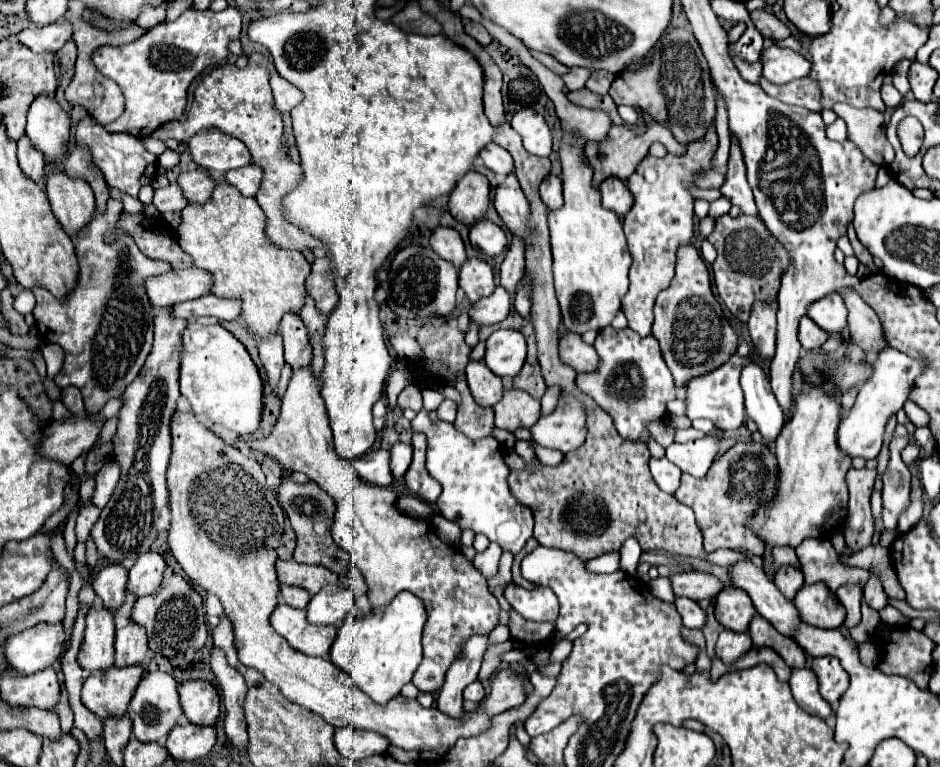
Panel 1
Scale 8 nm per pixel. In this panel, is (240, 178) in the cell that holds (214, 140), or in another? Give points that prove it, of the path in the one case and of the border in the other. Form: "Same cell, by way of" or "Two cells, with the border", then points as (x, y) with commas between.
Two cells, with the border (221, 176), (224, 173), (226, 173), (226, 171), (240, 169), (240, 167), (245, 167), (246, 165), (250, 164)

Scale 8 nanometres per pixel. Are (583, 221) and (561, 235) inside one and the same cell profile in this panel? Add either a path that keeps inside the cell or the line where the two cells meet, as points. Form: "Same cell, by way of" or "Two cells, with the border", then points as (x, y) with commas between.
Same cell, by way of (568, 221)

